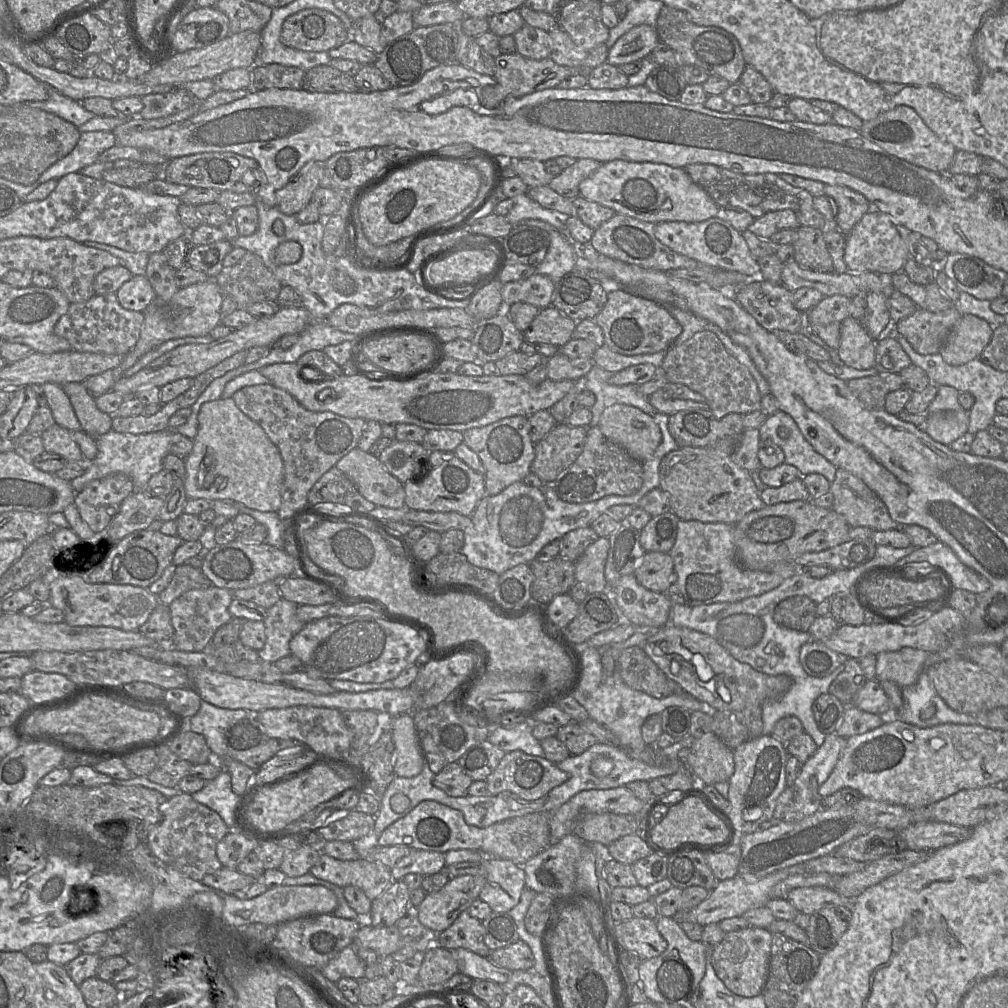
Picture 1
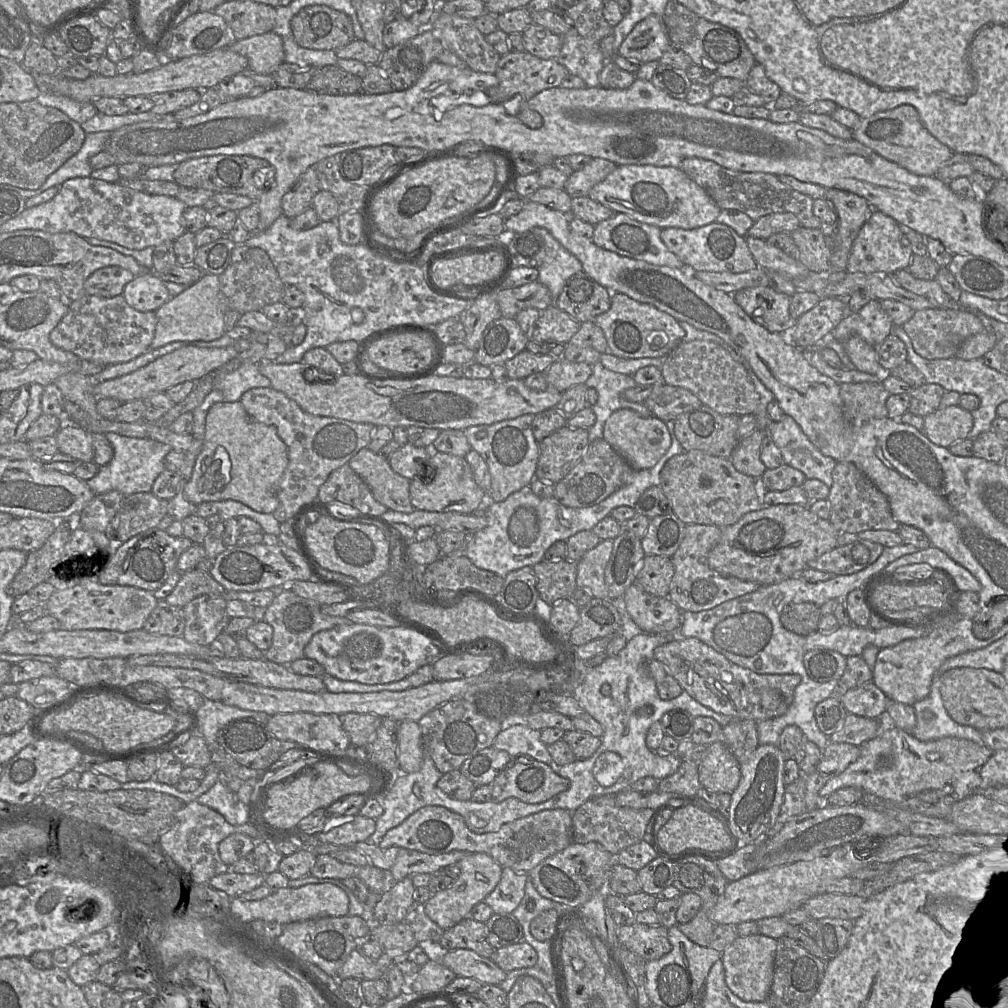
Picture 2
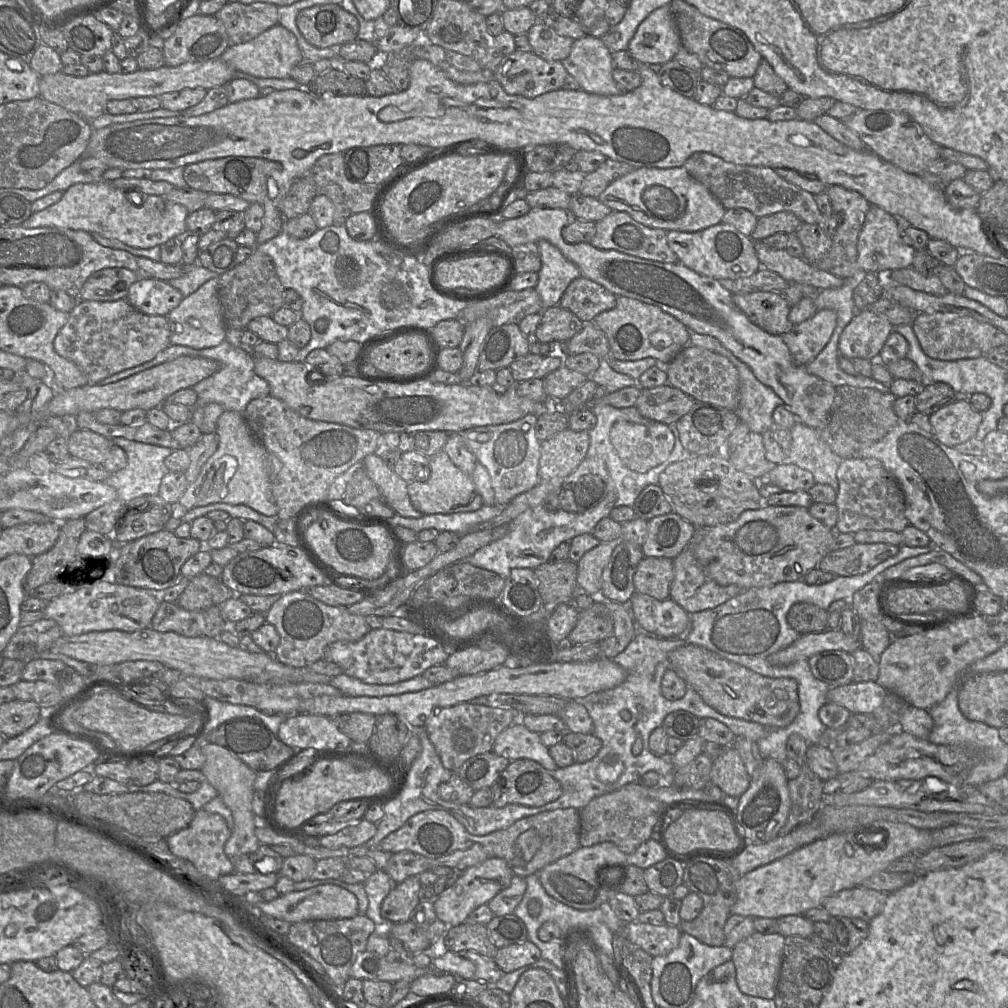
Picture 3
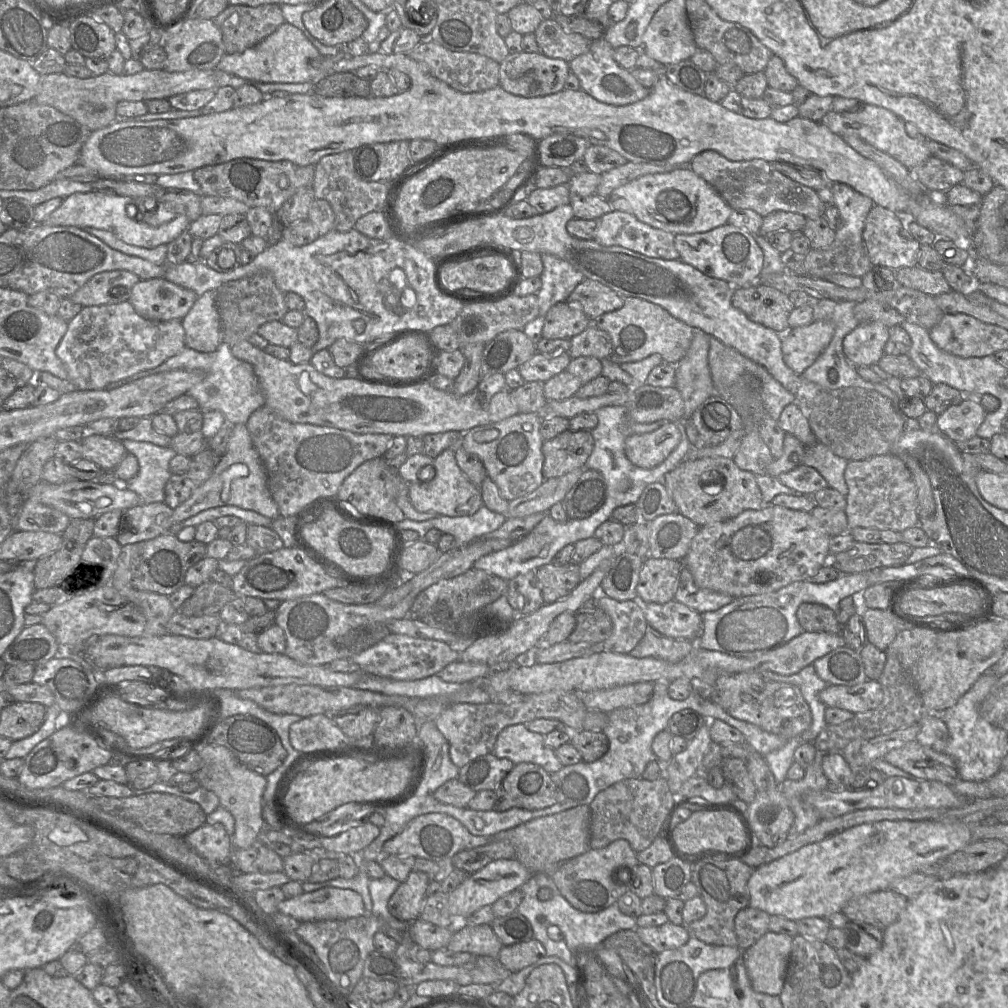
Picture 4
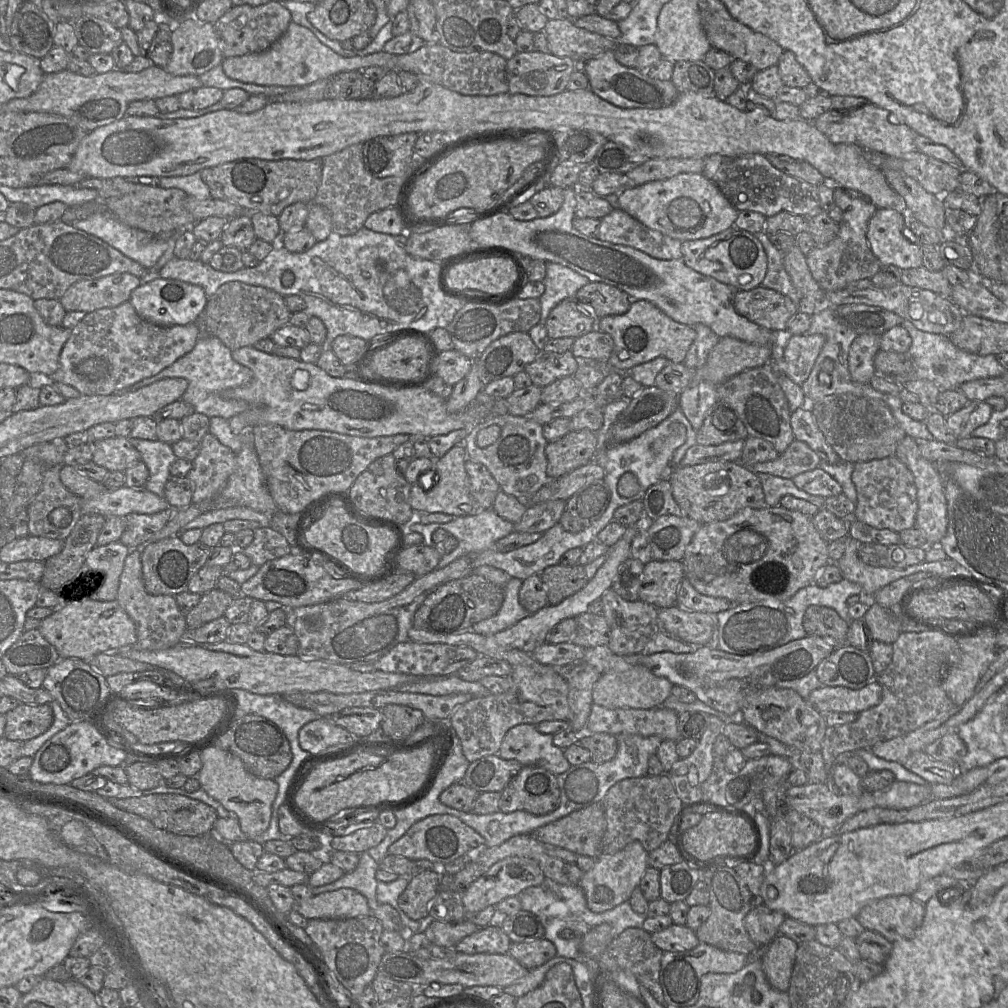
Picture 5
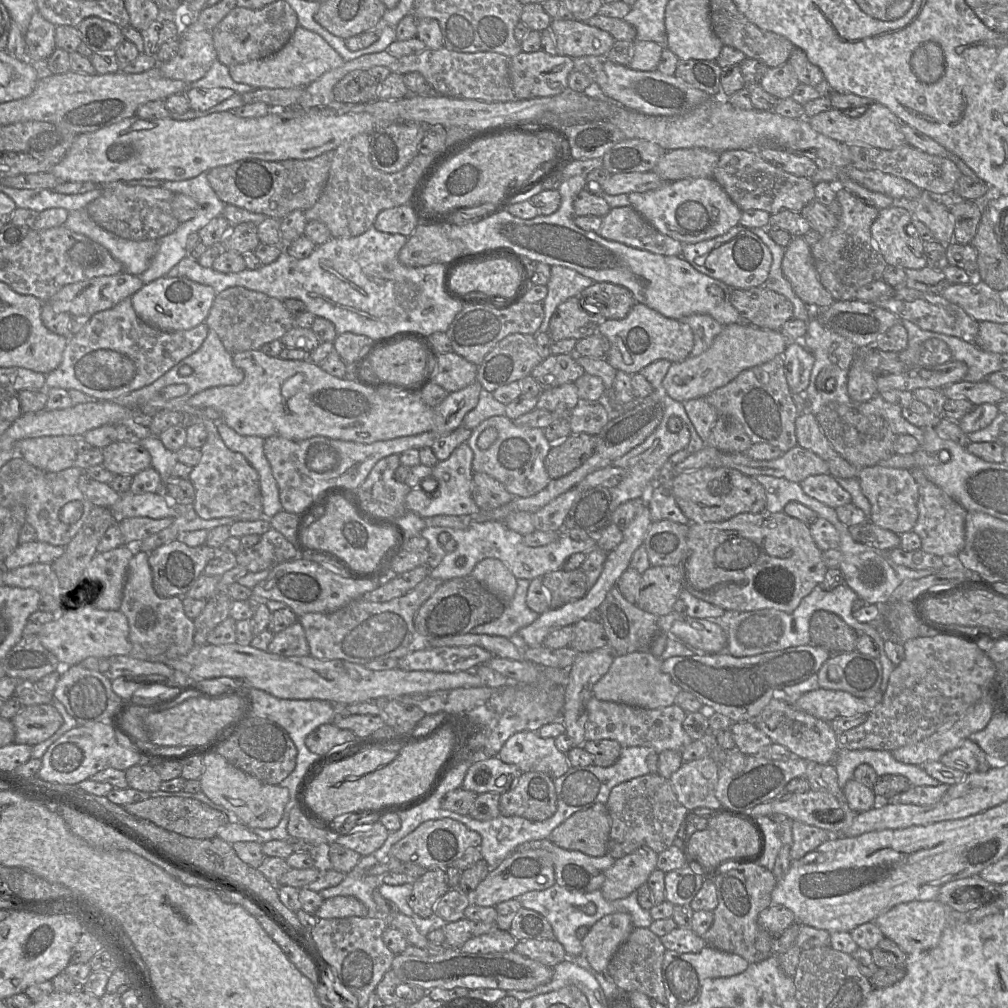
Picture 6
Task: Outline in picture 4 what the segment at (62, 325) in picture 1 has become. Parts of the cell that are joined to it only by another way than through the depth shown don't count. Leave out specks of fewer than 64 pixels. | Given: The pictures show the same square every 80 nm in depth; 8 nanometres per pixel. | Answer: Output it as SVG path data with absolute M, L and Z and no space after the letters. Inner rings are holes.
M129 301L88 306L68 322L67 332L56 348L76 390L102 390L112 382L155 368L185 348L181 321L153 321L139 315Z

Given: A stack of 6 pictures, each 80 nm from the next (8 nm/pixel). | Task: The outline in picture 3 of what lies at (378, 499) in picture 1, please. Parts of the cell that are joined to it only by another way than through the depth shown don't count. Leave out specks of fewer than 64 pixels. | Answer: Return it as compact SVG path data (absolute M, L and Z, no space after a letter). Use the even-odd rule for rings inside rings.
M369 454L362 462L369 478L396 514L407 518L420 518L424 515L413 507L408 494L408 483L381 456Z

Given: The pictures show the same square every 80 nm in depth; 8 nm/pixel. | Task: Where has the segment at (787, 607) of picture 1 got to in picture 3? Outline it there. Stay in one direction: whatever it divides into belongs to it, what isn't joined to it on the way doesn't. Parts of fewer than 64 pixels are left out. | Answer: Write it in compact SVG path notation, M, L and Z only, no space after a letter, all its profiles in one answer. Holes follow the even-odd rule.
M806 602L795 603L787 613L787 622L801 635L828 630L828 618L828 610Z

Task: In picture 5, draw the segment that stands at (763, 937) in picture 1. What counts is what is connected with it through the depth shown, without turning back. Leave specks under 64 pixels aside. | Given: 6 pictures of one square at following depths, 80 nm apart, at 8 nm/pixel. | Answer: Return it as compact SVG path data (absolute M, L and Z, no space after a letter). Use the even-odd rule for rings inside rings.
M777 935L765 948L761 957L769 984L776 990L787 992L795 962L797 943Z

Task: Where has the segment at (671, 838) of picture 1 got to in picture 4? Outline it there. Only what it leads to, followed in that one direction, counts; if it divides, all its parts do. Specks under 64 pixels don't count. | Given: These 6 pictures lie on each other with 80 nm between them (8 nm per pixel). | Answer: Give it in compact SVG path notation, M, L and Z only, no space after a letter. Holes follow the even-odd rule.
M696 811L672 831L678 850L694 857L716 851L745 852L752 845L752 837L745 821L728 811Z

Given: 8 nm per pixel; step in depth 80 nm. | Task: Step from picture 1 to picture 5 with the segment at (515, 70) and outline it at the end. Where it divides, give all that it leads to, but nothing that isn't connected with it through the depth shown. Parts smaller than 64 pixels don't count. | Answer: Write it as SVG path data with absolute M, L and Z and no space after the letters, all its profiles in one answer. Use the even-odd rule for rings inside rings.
M540 51L518 52L507 60L506 78L511 94L553 96L567 89L578 64L568 57Z

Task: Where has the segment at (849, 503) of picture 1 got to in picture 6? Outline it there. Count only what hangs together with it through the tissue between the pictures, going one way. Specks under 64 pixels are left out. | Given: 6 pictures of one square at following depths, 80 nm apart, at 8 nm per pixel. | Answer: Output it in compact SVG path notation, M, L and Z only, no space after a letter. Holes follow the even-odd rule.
M877 464L860 468L858 480L863 494L871 504L871 523L898 535L913 530L918 519L919 489L911 470Z

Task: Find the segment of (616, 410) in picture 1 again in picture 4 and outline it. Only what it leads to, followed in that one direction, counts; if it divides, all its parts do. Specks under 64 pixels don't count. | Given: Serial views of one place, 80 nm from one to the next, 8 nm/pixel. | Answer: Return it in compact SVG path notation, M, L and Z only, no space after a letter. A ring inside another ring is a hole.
M669 422L652 432L626 438L625 455L633 465L651 469L661 464L676 448L679 441L678 427Z

